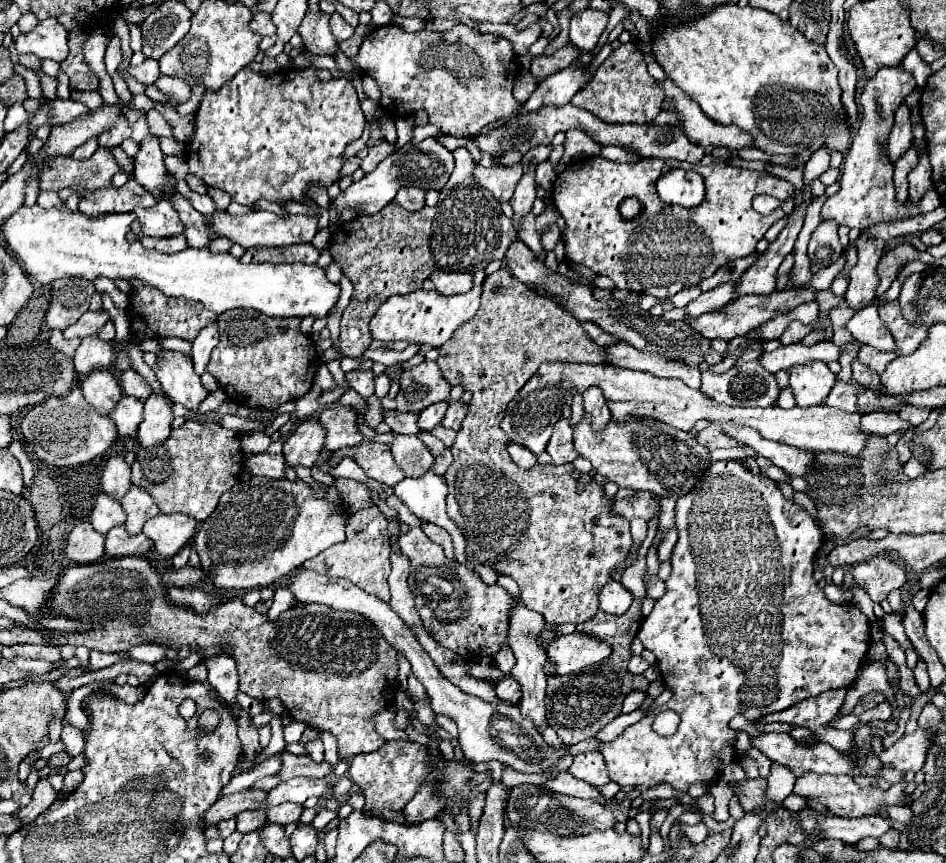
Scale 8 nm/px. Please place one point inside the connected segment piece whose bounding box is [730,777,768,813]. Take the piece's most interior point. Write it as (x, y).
(754, 790)

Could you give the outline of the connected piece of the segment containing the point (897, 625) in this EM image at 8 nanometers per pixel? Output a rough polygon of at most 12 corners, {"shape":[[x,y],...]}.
{"shape":[[884,613],[882,627],[898,645],[914,647],[902,631],[902,615]]}

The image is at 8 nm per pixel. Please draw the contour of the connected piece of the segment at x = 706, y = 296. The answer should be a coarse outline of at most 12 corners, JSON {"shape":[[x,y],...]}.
{"shape":[[722,283],[690,301],[686,321],[730,303],[730,283]]}

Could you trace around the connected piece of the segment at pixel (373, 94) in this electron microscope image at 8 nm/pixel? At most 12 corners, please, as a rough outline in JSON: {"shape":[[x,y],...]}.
{"shape":[[368,75],[362,77],[364,93],[378,103],[380,89]]}

